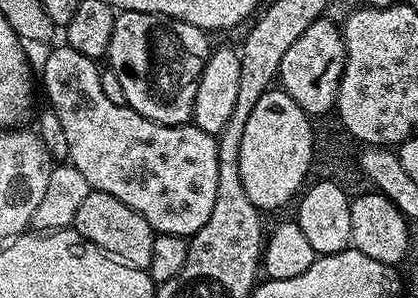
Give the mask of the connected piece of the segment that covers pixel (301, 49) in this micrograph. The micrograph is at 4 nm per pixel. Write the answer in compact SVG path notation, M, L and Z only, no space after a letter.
M320 19L285 51L285 59L281 59L281 67L277 78L278 84L308 115L332 112L339 94L341 75L345 67L345 43L343 31L338 24Z

